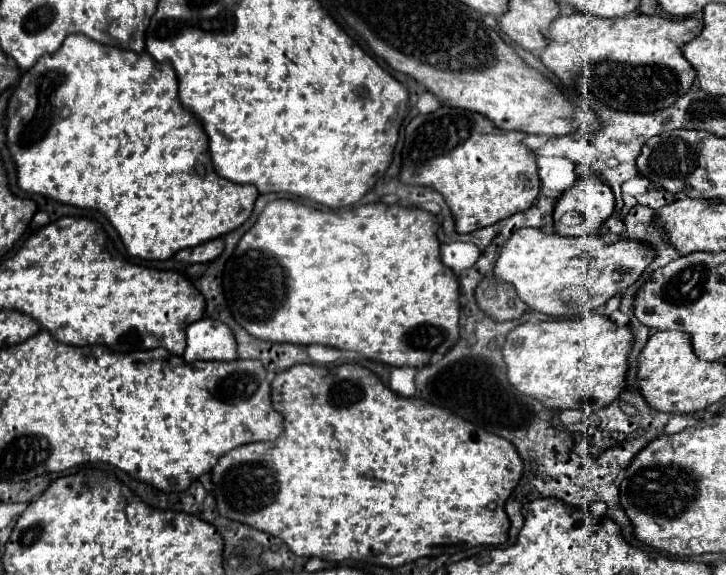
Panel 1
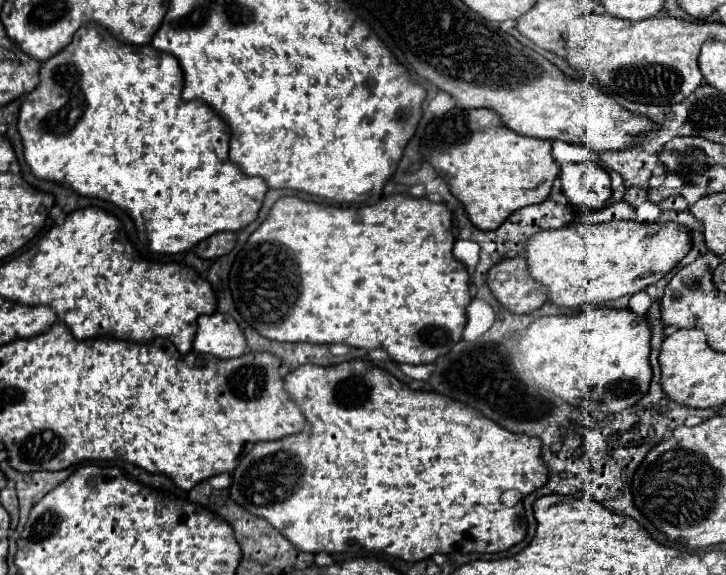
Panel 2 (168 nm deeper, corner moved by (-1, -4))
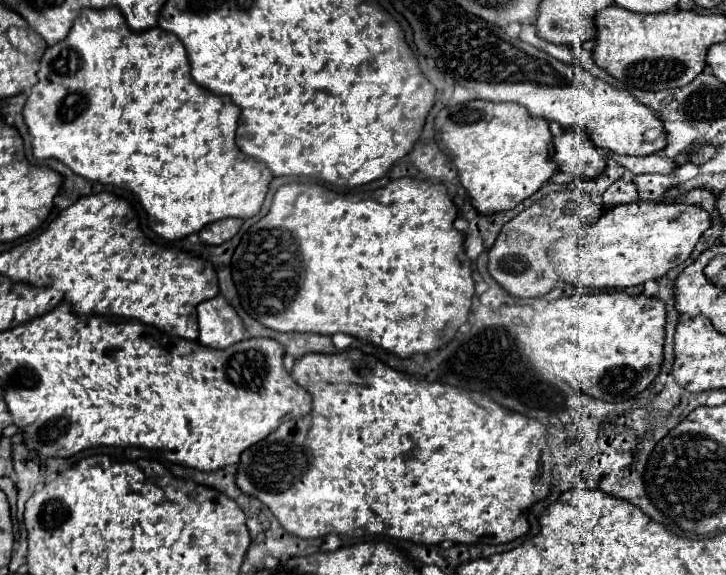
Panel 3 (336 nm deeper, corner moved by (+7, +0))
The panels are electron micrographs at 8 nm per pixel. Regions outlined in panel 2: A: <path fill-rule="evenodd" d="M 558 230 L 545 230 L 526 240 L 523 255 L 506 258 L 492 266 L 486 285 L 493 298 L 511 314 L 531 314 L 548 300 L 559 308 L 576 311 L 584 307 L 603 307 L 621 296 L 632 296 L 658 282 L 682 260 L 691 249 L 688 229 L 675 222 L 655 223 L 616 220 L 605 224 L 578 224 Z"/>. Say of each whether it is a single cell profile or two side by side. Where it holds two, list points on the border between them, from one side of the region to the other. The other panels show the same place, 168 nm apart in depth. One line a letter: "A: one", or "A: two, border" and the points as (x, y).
A: two, border (523, 254), (527, 273), (544, 288), (546, 293)

